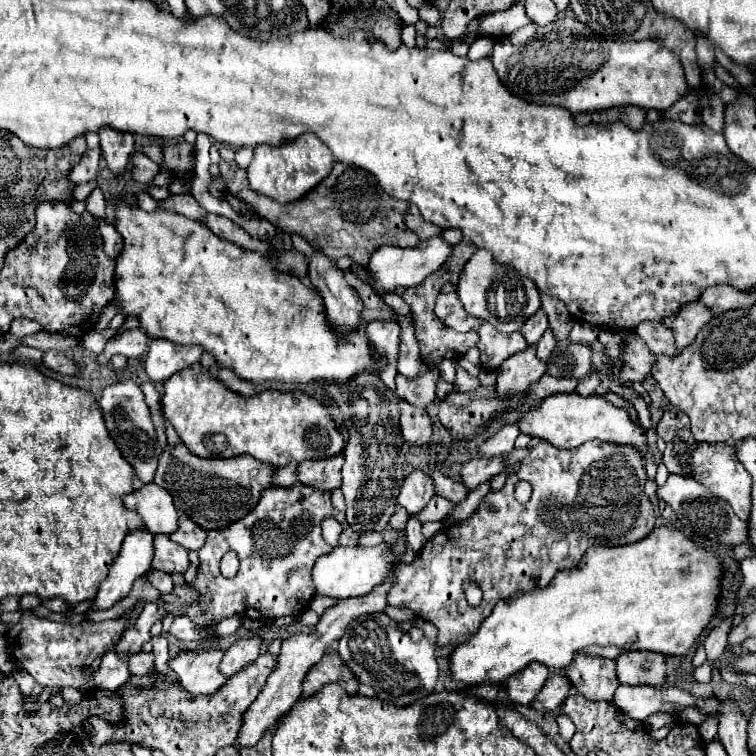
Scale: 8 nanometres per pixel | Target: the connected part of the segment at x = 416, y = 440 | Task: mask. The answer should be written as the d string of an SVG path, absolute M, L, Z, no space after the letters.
M400 400L400 432L408 444L422 446L432 436L432 420L428 412L420 406L410 406Z

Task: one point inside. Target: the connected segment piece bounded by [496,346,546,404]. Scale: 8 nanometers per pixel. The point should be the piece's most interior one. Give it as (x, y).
(516, 374)

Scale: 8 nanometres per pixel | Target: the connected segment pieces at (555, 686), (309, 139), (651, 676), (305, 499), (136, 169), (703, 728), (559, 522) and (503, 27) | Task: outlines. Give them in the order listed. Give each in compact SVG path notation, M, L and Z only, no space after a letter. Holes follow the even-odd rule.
M550 676L544 690L534 698L530 704L538 712L554 712L564 702L564 696L570 692L570 682L566 682L564 676Z
M302 134L288 146L286 144L280 148L272 148L268 144L256 146L254 158L248 164L246 172L252 190L280 204L290 204L304 198L304 194L310 194L330 174L332 166L334 166L334 156L328 150L328 146L324 146L324 142L320 142L320 138L316 138L314 134Z
M628 652L616 658L616 676L620 684L628 686L664 686L666 684L666 656L652 652Z
M304 484L264 490L256 510L224 530L208 532L206 544L198 552L200 566L196 580L176 586L170 594L160 594L156 602L158 616L152 616L152 602L146 602L136 624L130 628L134 632L130 634L130 630L126 630L122 640L116 644L116 656L128 660L132 654L138 654L142 644L152 638L150 628L154 626L154 620L162 620L166 614L174 618L188 616L196 626L210 626L234 614L252 620L274 620L286 614L302 614L316 594L312 586L312 566L316 558L332 552L332 546L322 538L320 522L324 516L334 516L342 524L340 546L358 546L360 534L354 532L348 526L346 516L332 506L330 494ZM228 550L234 550L240 560L238 576L230 580L220 574L220 560Z
M134 152L134 156L132 156L132 178L140 184L150 184L156 174L158 174L158 164L154 164L148 156Z
M714 714L704 724L700 724L700 734L702 734L704 742L712 742L716 736L716 730L718 730L718 720Z
M540 442L528 458L520 462L520 468L508 474L506 484L498 492L488 492L476 512L458 524L442 528L430 538L418 552L412 564L400 564L394 572L392 588L388 590L390 606L404 606L416 612L418 618L432 622L438 628L438 646L456 644L474 636L482 620L492 612L494 604L502 598L544 588L550 584L558 570L576 568L584 552L592 546L624 546L646 538L656 522L654 506L644 494L646 484L644 456L640 450L612 442L584 442L576 450L556 450L546 442ZM526 480L532 484L532 498L528 504L520 504L514 498L516 482ZM464 580L476 580L484 598L480 606L468 606L464 598Z
M516 2L512 8L504 10L504 12L494 12L494 14L486 14L480 18L480 36L498 36L498 38L506 38L508 34L512 34L514 30L522 28L530 24L526 12L524 12L524 2Z

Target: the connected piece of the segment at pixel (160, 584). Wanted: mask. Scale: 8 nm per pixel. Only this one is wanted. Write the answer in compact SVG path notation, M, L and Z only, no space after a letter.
M150 572L150 574L146 574L146 580L148 580L158 592L170 592L170 590L174 588L172 578L170 578L168 574L164 574L164 572Z

